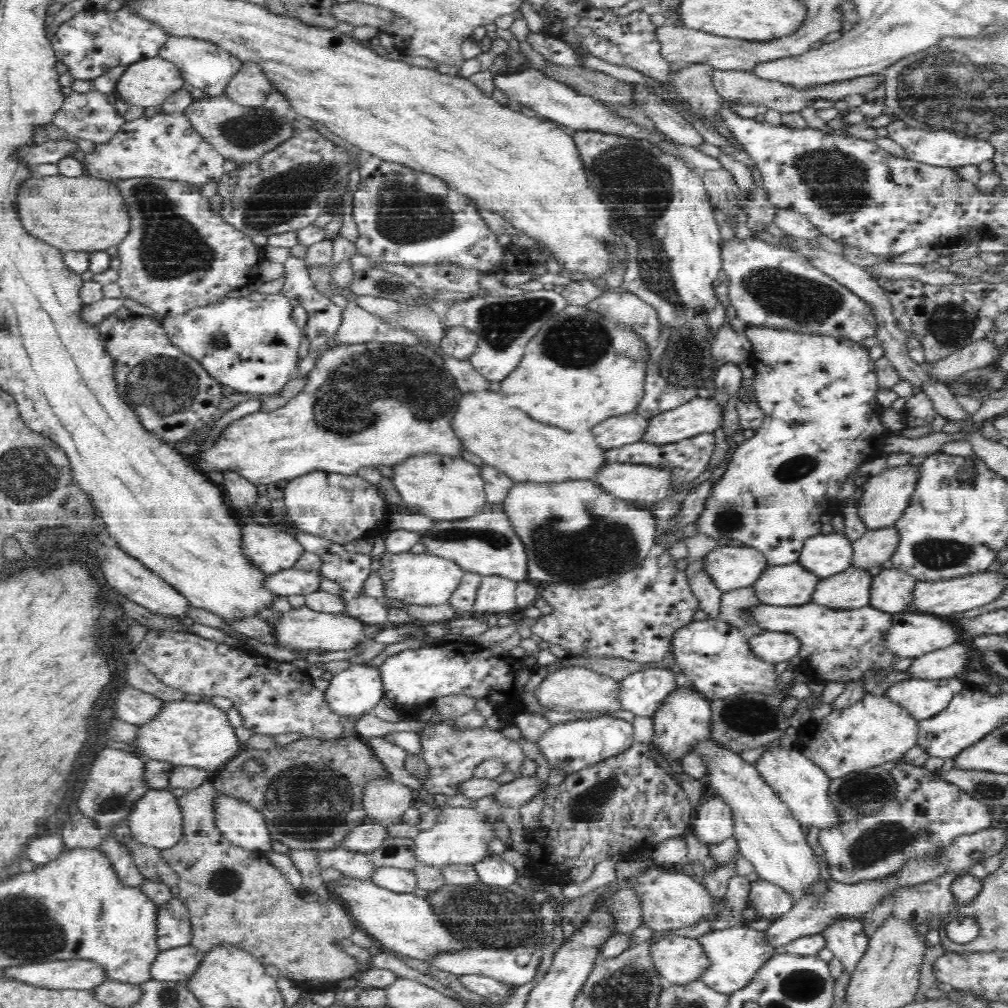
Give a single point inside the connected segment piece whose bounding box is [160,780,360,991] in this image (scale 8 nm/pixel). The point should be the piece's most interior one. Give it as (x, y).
(238, 898)

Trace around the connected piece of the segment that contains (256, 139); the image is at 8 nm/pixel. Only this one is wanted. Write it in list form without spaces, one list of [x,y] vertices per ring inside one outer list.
[[[226,94],[215,97],[206,95],[199,98],[182,113],[206,142],[215,146],[220,154],[227,159],[236,161],[237,164],[254,160],[264,151],[270,150],[281,140],[288,138],[293,131],[292,117],[279,117],[264,106],[242,106]]]

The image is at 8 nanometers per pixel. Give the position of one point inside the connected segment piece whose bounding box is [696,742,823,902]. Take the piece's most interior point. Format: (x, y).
(767, 835)

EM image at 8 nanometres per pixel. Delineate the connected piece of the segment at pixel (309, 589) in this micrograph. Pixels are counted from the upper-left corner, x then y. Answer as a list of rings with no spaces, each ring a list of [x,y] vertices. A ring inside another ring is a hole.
[[[292,567],[270,574],[267,585],[271,587],[272,591],[280,593],[280,596],[307,595],[318,592],[322,580],[324,580],[324,574],[321,569],[306,570]]]

